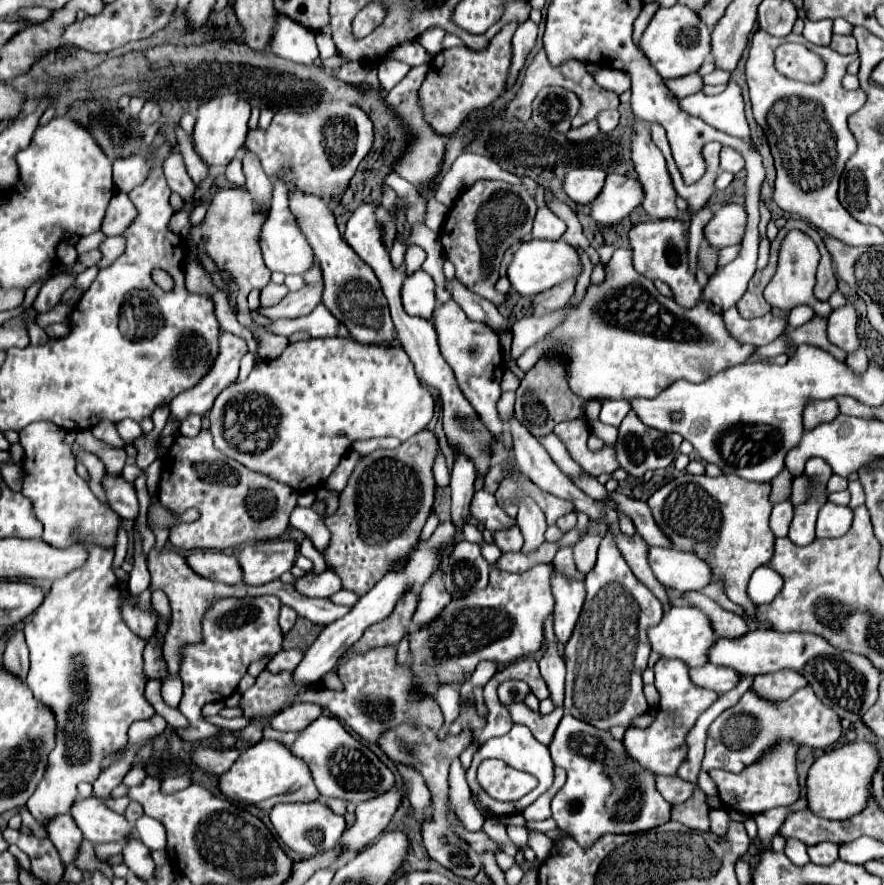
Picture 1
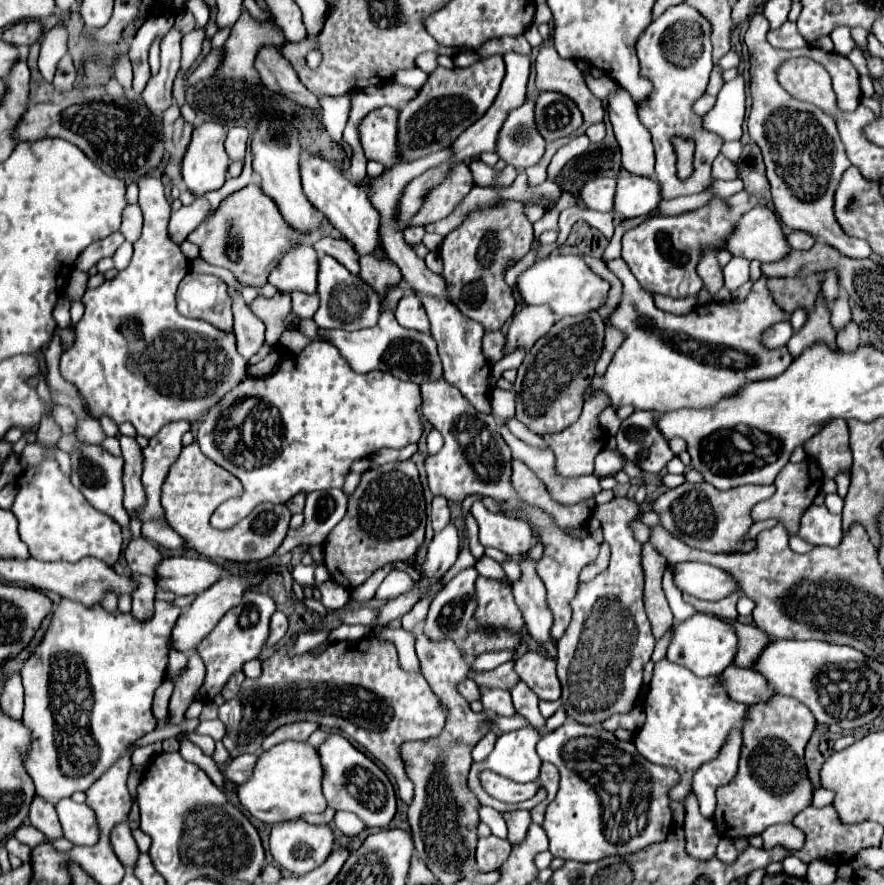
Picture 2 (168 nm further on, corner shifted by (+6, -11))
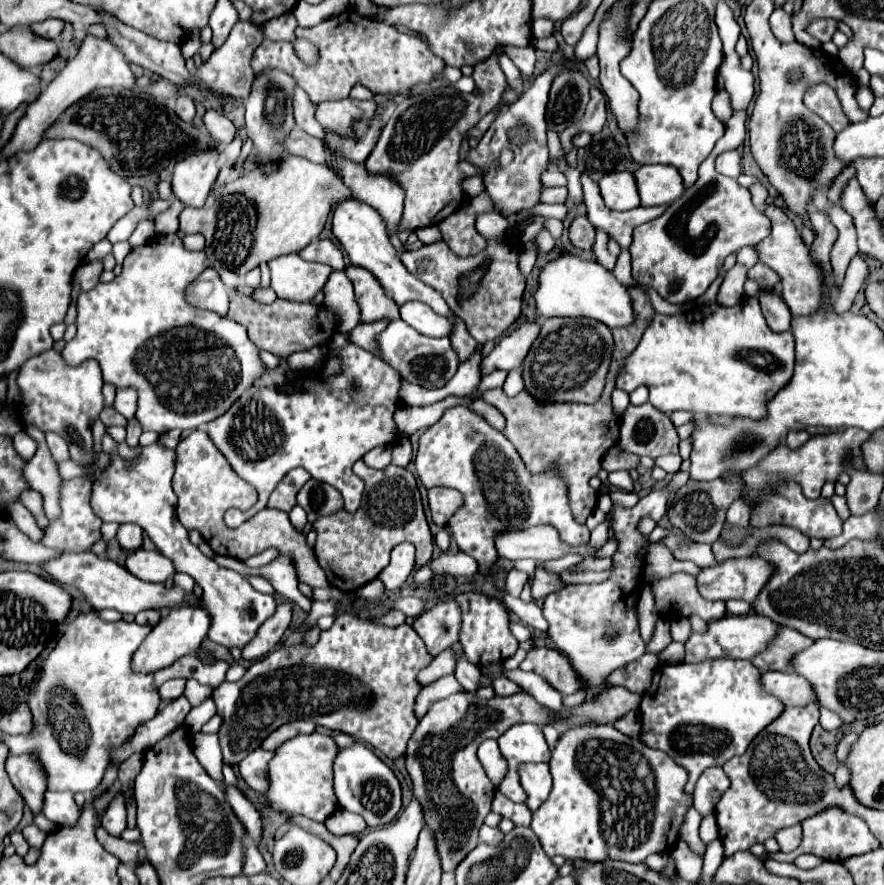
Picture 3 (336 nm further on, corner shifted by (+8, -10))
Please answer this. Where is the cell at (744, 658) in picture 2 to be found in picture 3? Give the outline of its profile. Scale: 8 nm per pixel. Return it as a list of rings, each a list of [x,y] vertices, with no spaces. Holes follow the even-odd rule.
[[[782,627],[770,647],[752,659],[752,665],[762,671],[790,671],[788,659],[792,659],[796,651],[804,651],[804,647],[810,647],[812,643],[814,639],[808,639],[790,627]]]

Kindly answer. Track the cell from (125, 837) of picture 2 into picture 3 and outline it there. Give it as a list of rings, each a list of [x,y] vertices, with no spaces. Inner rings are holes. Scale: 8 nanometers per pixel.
[[[116,793],[114,799],[108,803],[104,815],[102,815],[102,827],[110,833],[120,837],[120,833],[126,829],[126,805],[124,805],[124,793]]]

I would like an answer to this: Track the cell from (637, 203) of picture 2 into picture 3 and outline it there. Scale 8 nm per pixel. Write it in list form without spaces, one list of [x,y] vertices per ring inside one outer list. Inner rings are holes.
[[[642,165],[634,175],[644,207],[670,205],[684,193],[680,173],[672,165]]]

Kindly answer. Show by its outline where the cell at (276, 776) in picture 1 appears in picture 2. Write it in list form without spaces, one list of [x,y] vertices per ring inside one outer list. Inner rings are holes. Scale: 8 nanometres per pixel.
[[[282,742],[258,756],[252,776],[244,784],[238,786],[238,800],[254,818],[258,818],[266,824],[278,824],[278,822],[300,818],[302,814],[326,810],[326,800],[322,798],[320,780],[322,780],[322,768],[320,768],[320,760],[318,760],[316,750],[312,746],[308,746],[306,742]]]

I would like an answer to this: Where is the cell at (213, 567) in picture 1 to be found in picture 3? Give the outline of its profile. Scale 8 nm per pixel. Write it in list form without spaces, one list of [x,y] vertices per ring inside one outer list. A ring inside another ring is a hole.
[[[144,549],[128,555],[124,567],[138,579],[152,583],[164,583],[168,577],[176,573],[172,561],[166,559],[160,551],[144,551]]]

